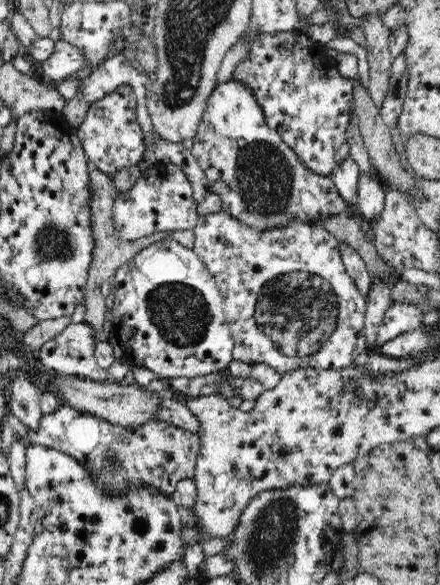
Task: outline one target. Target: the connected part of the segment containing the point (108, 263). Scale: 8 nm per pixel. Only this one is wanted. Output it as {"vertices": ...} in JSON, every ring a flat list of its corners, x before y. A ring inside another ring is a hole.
{"vertices":[[87,159,86,168,88,171,88,186,90,191,89,209,93,249,91,250,92,262,87,272,87,285,84,298,84,303,86,303,86,316,84,316,84,321,94,325,94,329,96,329,96,342,98,342,98,340,103,340,101,326,104,322,104,318,106,318,107,311,106,306,104,305,106,304,104,301,105,298,101,293,102,283,112,280,115,272,132,260,141,248,153,244,160,239,170,237,173,231,160,230,160,232,142,236,142,238,139,238,136,241,124,240,118,237,118,233,116,233,116,225,114,225,114,219,112,218,114,202,118,197,120,190,118,190,118,187,114,184,112,175,98,169,90,159]]}

